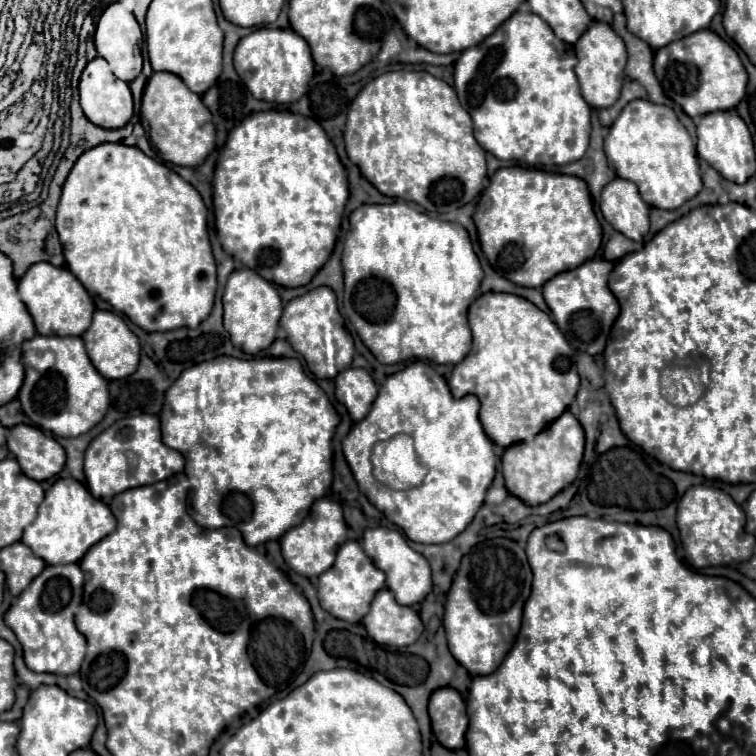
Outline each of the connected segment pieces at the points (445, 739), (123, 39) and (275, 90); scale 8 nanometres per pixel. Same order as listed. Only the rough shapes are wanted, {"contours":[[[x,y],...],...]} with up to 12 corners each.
{"contours":[[[455,688],[431,694],[433,734],[445,748],[465,746],[465,702]],[[121,2],[109,4],[95,30],[97,54],[119,80],[143,64],[143,32]],[[291,28],[239,40],[235,70],[265,102],[289,104],[315,74]]]}

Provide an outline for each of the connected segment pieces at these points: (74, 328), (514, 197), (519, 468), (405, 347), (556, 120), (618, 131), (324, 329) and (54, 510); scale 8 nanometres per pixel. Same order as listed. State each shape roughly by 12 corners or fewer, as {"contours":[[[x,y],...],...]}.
{"contours":[[[49,262],[19,278],[39,334],[81,336],[95,304]],[[501,168],[473,220],[495,272],[527,288],[591,260],[579,176]],[[569,410],[505,448],[507,490],[531,506],[577,478],[583,428]],[[405,202],[349,216],[343,308],[383,364],[457,364],[483,270]],[[515,12],[455,64],[499,160],[579,160],[591,106],[575,50]],[[631,100],[605,154],[649,206],[703,188],[695,142],[669,106]],[[335,292],[287,302],[277,338],[318,379],[351,366],[353,338]],[[75,478],[43,491],[21,540],[47,564],[79,562],[115,528]]]}

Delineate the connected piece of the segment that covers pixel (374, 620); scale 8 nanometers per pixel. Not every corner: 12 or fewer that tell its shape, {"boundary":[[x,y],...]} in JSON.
{"boundary":[[387,588],[373,598],[363,626],[377,644],[413,644],[419,614]]}

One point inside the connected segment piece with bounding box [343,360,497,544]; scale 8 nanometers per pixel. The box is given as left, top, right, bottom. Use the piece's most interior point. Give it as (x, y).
(450, 442)

